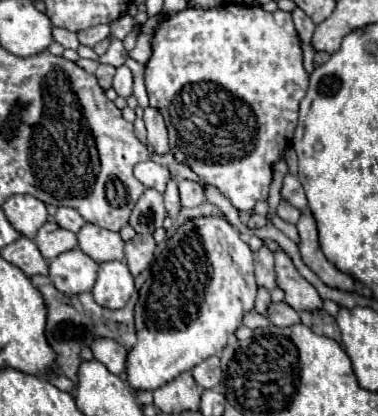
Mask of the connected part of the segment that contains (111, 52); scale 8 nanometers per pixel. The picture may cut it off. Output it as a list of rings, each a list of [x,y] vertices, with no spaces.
[[[111,39],[111,45],[107,49],[105,55],[99,57],[101,63],[109,63],[113,67],[119,67],[125,63],[125,57],[127,57],[127,51],[123,49],[123,41],[121,39]]]

